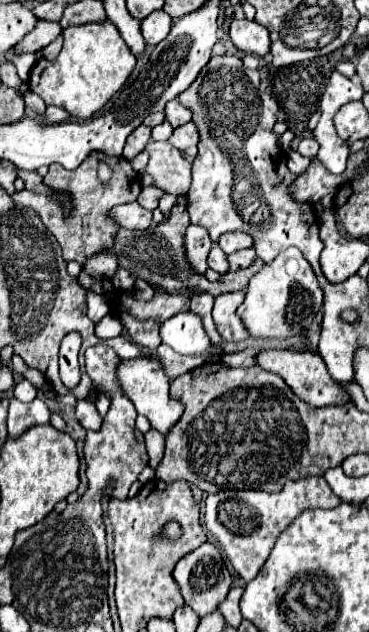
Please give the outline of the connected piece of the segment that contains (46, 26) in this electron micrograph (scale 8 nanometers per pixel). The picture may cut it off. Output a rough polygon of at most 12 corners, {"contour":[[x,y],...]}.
{"contour":[[56,22],[38,26],[18,44],[20,52],[48,46],[62,34]]}

